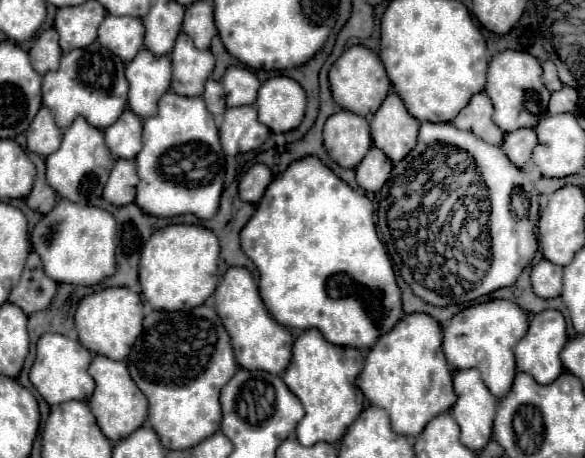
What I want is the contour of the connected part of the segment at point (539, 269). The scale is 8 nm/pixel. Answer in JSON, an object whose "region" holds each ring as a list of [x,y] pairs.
{"region":[[[541,259],[531,269],[533,293],[543,299],[559,297],[561,295],[561,277],[563,277],[563,269],[559,265],[553,265],[547,259]]]}

